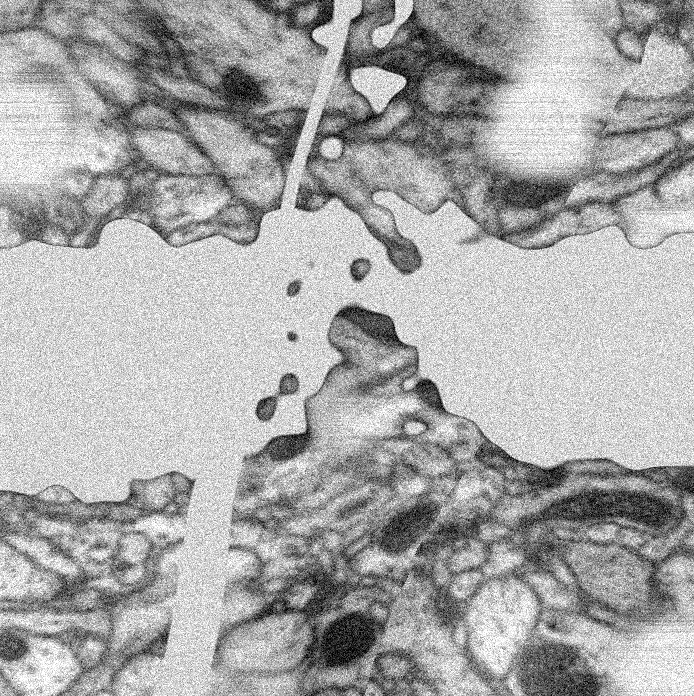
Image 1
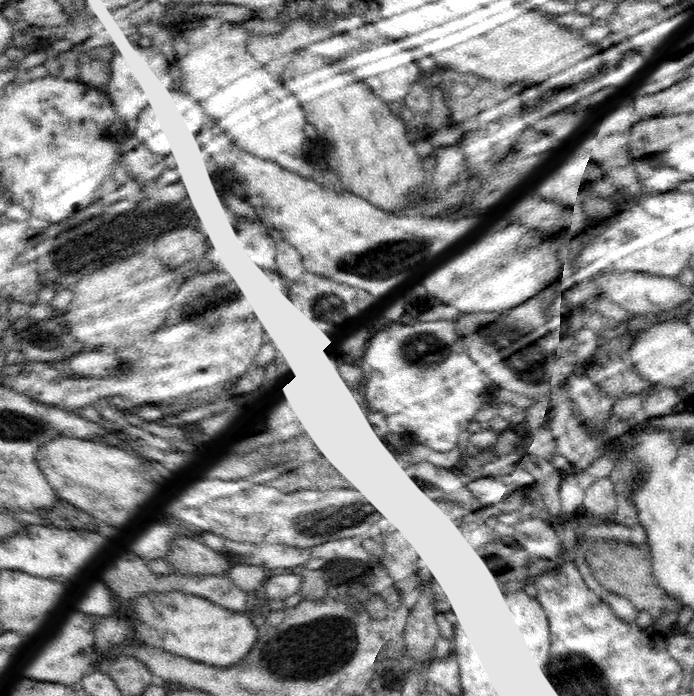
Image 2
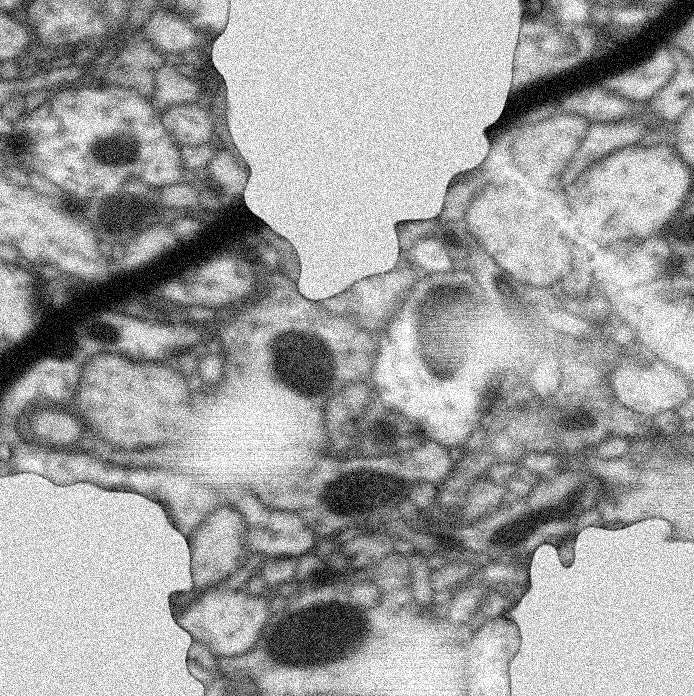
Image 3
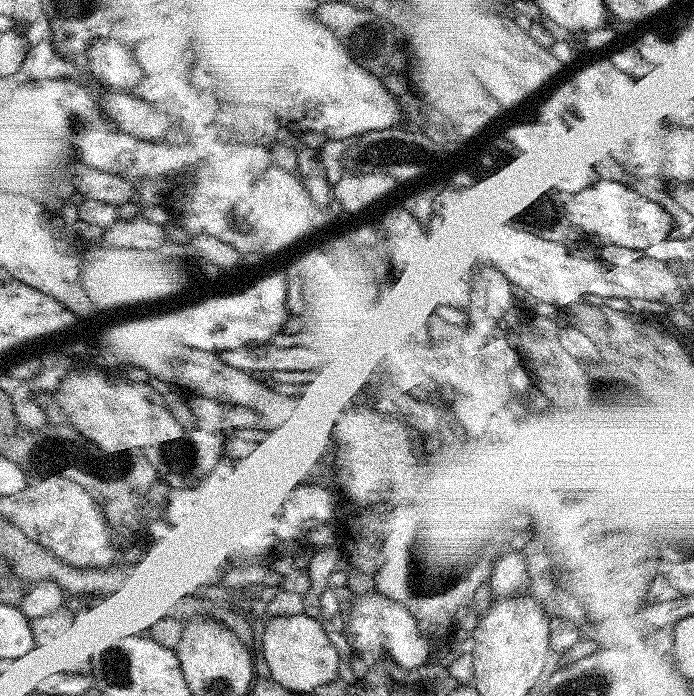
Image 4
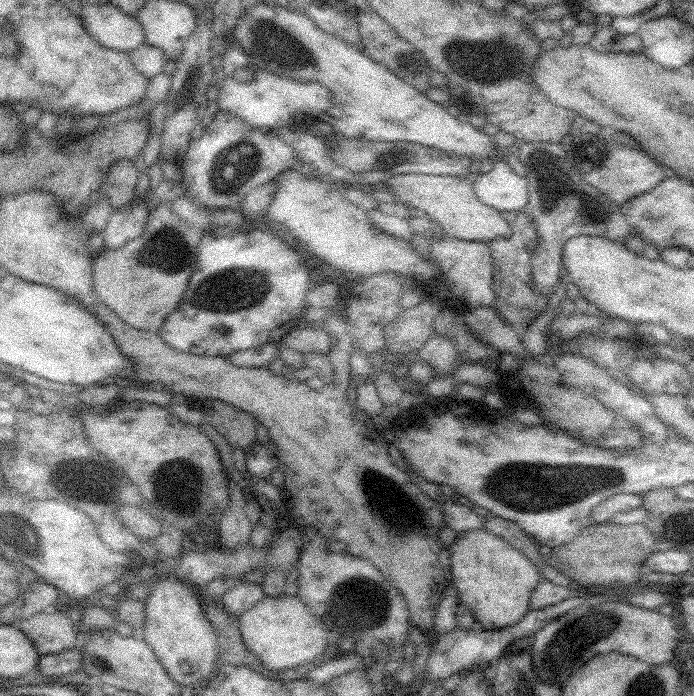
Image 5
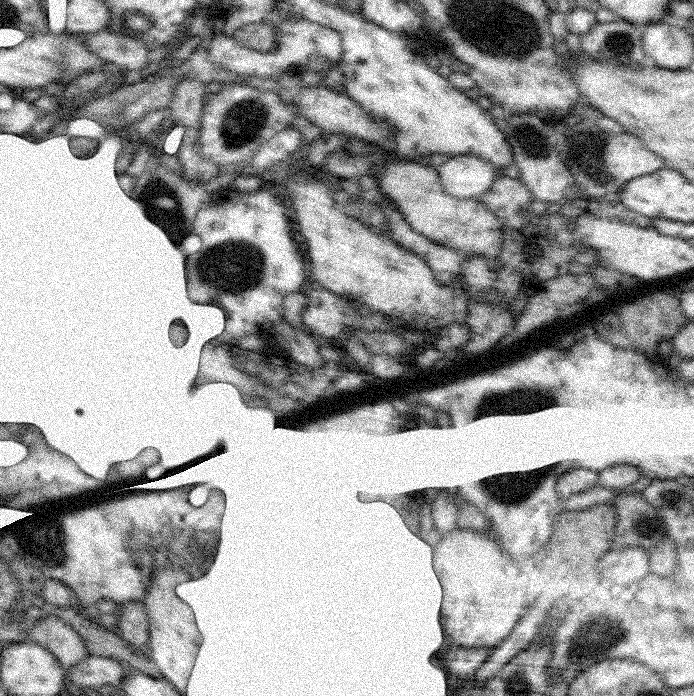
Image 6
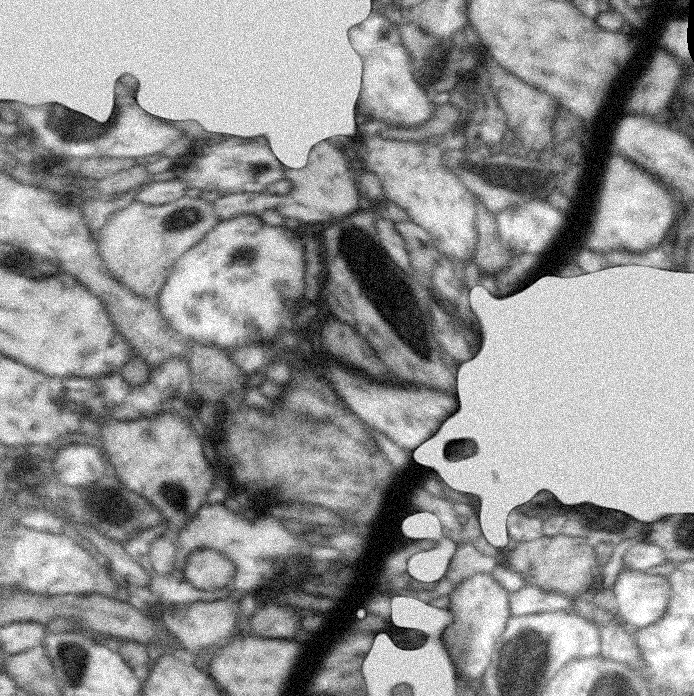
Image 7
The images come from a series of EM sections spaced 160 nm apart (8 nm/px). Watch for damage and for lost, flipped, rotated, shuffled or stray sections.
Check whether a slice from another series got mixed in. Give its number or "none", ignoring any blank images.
none

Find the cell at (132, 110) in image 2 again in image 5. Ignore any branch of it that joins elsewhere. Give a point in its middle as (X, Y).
(167, 24)

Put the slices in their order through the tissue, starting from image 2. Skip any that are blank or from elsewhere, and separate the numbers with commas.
2, 3, 1, 7, 4, 5, 6

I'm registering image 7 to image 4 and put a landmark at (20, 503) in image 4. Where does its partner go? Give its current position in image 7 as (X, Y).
(19, 548)

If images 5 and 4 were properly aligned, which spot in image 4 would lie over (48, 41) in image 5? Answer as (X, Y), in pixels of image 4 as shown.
(30, 61)

